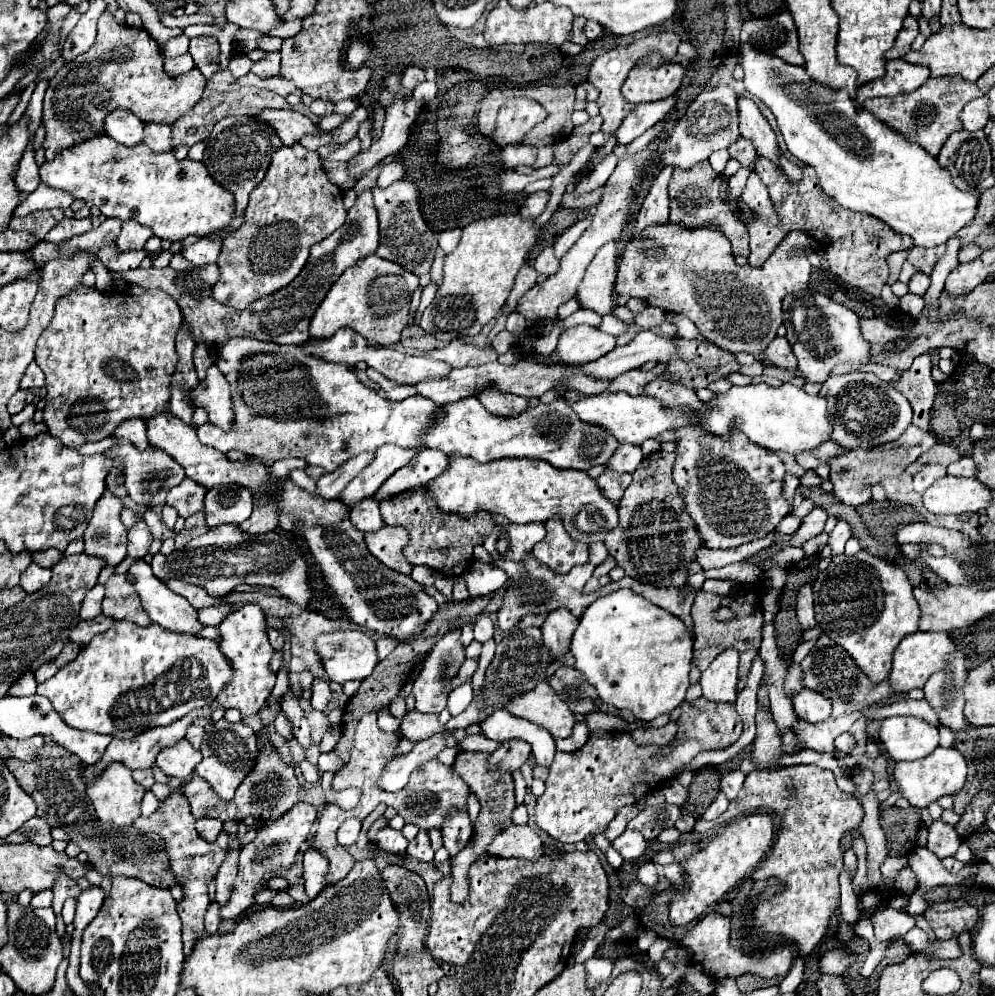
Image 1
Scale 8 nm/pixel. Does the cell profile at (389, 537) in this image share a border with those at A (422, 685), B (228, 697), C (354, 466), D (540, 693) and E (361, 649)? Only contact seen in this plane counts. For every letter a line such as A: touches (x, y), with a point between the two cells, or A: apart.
A: apart
B: apart
C: apart
D: apart
E: apart

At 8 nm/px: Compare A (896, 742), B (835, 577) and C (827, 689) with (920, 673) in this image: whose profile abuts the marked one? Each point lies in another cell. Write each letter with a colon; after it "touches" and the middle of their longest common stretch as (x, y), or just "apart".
A: apart
B: touches (895, 649)
C: touches (890, 686)

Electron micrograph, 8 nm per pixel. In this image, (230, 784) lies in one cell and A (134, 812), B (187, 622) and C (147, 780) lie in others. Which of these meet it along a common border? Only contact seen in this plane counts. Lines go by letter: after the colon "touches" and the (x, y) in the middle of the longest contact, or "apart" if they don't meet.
A: apart
B: apart
C: apart

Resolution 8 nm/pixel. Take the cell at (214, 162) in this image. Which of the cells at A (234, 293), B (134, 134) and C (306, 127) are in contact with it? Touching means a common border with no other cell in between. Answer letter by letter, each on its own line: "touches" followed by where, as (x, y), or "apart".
A: touches (263, 177)
B: apart
C: touches (269, 127)

